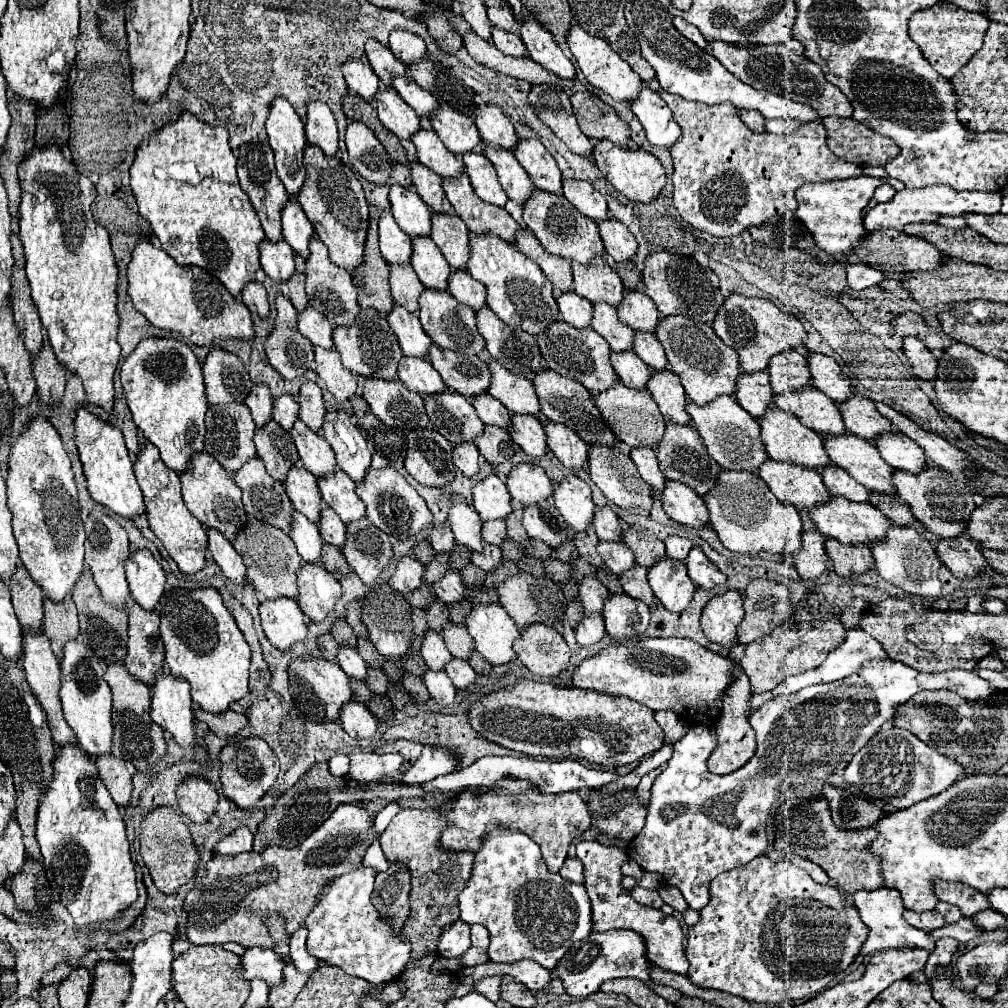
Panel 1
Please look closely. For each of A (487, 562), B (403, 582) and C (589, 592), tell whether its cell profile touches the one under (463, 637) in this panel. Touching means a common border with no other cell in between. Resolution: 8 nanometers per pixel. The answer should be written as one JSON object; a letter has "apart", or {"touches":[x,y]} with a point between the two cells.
{"A":"apart","B":"apart","C":"apart"}

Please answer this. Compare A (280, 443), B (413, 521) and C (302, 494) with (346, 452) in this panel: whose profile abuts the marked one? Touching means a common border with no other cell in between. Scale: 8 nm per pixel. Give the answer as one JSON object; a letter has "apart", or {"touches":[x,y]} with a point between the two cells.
{"A":"apart","B":{"touches":[365,477]},"C":"apart"}

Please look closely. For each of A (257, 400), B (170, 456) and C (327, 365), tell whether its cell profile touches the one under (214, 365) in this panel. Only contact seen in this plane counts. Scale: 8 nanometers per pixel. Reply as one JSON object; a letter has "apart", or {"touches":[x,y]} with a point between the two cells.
{"A":{"touches":[249,393]},"B":{"touches":[204,385]},"C":"apart"}

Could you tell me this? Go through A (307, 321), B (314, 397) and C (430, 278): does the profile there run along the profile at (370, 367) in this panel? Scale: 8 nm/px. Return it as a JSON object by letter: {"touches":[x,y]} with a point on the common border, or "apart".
{"A":{"touches":[333,337]},"B":"apart","C":"apart"}

